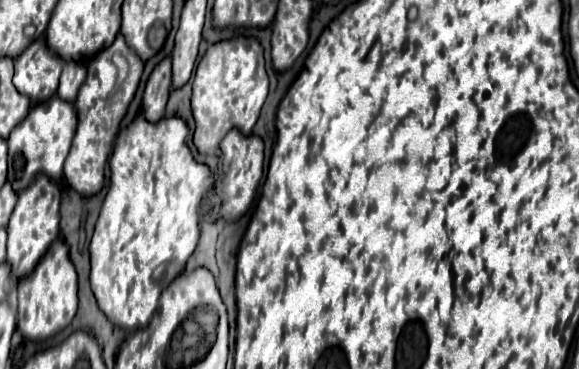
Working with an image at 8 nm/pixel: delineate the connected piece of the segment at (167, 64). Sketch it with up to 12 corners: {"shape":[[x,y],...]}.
{"shape":[[166,55],[150,73],[142,97],[144,117],[164,115],[172,87]]}

